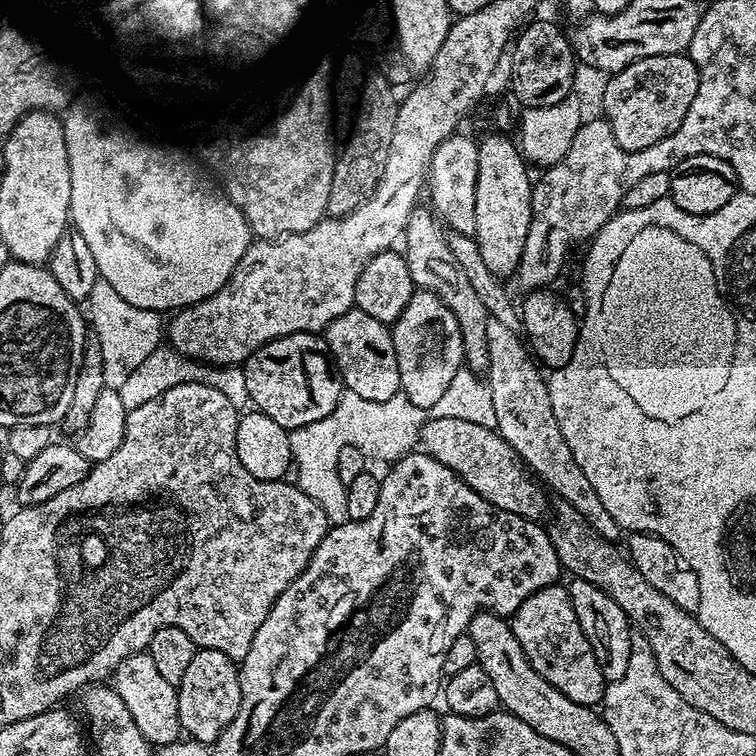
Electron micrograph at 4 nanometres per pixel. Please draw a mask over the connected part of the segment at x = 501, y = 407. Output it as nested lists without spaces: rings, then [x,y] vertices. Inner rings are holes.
[[[489,319],[486,326],[486,342],[490,350],[490,362],[486,379],[494,398],[495,429],[520,456],[525,465],[553,493],[556,491],[555,495],[559,499],[574,506],[574,510],[578,510],[578,514],[582,514],[582,518],[586,518],[588,525],[598,530],[602,538],[613,542],[619,541],[619,536],[622,536],[620,524],[614,522],[614,518],[610,518],[610,510],[602,506],[602,498],[598,498],[598,490],[590,486],[590,478],[582,474],[582,466],[578,466],[570,446],[566,446],[566,438],[562,438],[558,418],[554,418],[554,406],[550,406],[545,373],[530,355],[525,341],[519,336],[520,341],[516,335],[518,335],[517,329],[507,328],[502,326],[502,322]]]

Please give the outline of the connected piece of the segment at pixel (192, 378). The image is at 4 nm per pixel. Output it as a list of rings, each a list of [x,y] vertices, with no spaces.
[[[159,353],[156,357],[146,358],[137,370],[134,370],[122,386],[117,389],[119,397],[122,398],[122,404],[128,410],[137,409],[145,402],[150,402],[151,399],[160,397],[166,390],[173,389],[174,386],[184,384],[208,384],[212,388],[216,388],[220,393],[224,394],[229,399],[230,404],[237,411],[243,411],[249,407],[251,400],[249,398],[249,390],[246,385],[246,378],[243,367],[239,365],[216,366],[209,370],[209,367],[204,364],[199,364],[197,361],[189,360],[179,353]]]

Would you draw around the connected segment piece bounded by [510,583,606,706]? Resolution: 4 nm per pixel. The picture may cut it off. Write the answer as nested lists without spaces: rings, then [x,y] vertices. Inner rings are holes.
[[[554,583],[549,588],[530,594],[530,598],[526,598],[522,606],[518,606],[516,615],[511,617],[510,623],[518,642],[522,642],[522,650],[530,666],[534,666],[534,670],[538,670],[538,674],[542,674],[542,678],[546,678],[550,686],[558,686],[558,690],[562,690],[566,698],[574,698],[574,702],[579,704],[596,706],[603,701],[606,681],[602,670],[598,670],[598,658],[594,658],[594,650],[582,626],[578,626],[578,614],[574,614],[574,606],[570,602],[567,587]]]

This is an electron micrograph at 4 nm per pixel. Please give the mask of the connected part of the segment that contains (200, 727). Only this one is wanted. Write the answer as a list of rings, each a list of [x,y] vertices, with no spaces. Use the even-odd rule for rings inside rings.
[[[202,648],[196,651],[190,666],[186,666],[186,674],[182,674],[182,682],[178,685],[178,718],[181,729],[199,744],[209,746],[234,722],[234,714],[238,714],[238,706],[242,702],[242,686],[237,661],[226,658],[222,650]]]

